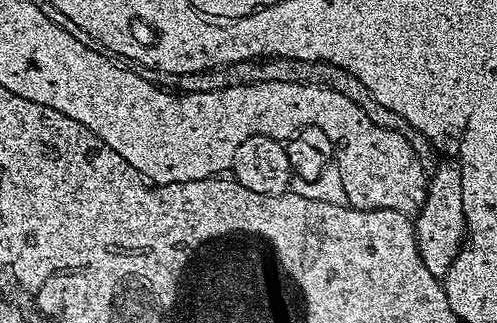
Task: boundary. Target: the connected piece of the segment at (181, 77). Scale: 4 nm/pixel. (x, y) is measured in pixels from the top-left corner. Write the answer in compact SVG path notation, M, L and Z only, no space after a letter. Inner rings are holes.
M285 57L251 58L250 60L238 60L238 64L226 64L213 70L182 72L181 74L171 74L154 68L146 68L146 64L138 64L137 62L128 62L127 67L130 72L134 72L134 76L142 76L142 80L153 82L155 86L169 92L181 94L214 92L215 90L225 90L231 86L249 86L263 82L321 86L322 88L330 88L334 92L342 92L342 96L346 96L346 100L354 100L354 104L358 104L358 108L362 108L362 112L366 112L366 116L370 116L370 120L374 120L374 124L378 124L378 128L398 132L400 126L406 125L406 120L402 120L402 116L398 116L398 112L390 112L390 108L382 108L382 104L378 104L378 100L374 100L374 96L370 96L370 88L366 88L366 84L362 84L362 80L358 80L358 76L350 76L350 72L346 72L346 68L338 68L334 64L326 64L325 62Z

